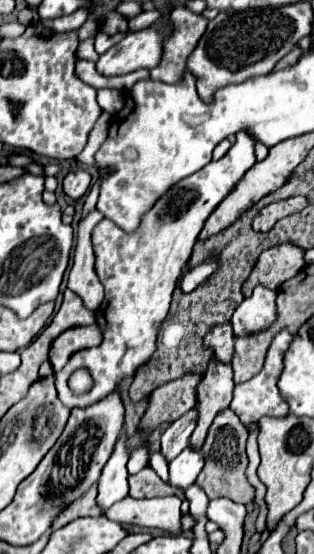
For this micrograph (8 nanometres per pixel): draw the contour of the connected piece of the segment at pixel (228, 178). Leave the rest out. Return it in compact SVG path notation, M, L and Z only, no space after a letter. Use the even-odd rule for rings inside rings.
M238 131L228 153L220 161L212 161L202 171L178 181L146 213L142 227L134 235L124 233L118 225L110 223L110 219L102 219L98 223L98 229L94 229L94 253L96 271L106 289L106 297L96 311L96 317L104 339L94 349L90 347L76 351L68 363L54 373L58 397L66 407L88 407L108 397L126 377L134 377L138 367L142 367L156 351L156 337L162 321L168 315L172 291L192 255L198 233L218 203L228 197L242 175L256 163L254 147L254 137ZM78 367L90 369L94 379L92 391L80 397L76 397L68 387L68 377Z

